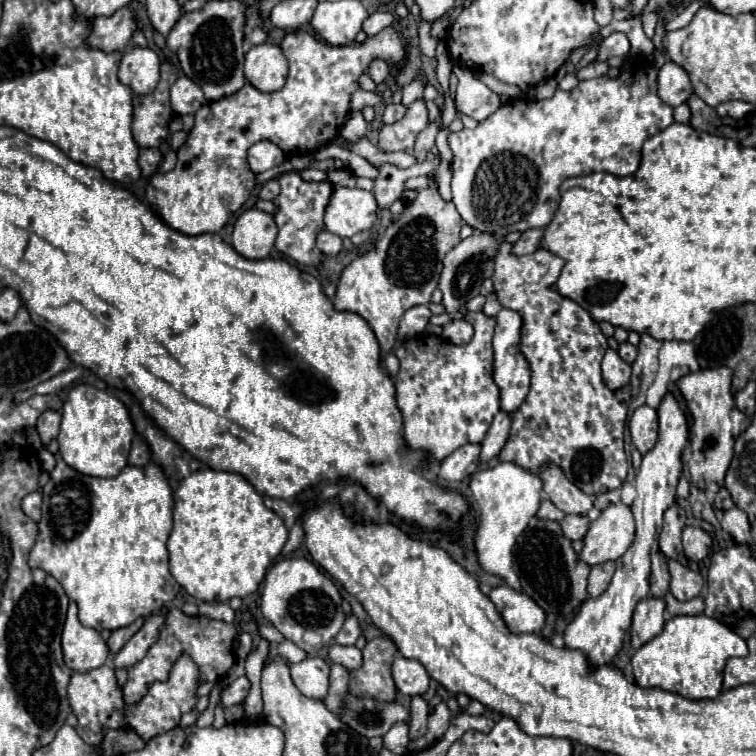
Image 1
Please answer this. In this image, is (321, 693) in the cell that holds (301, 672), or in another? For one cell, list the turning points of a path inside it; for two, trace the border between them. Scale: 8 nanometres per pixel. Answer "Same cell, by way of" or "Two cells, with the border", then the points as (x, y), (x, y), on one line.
Same cell, by way of (314, 678)

